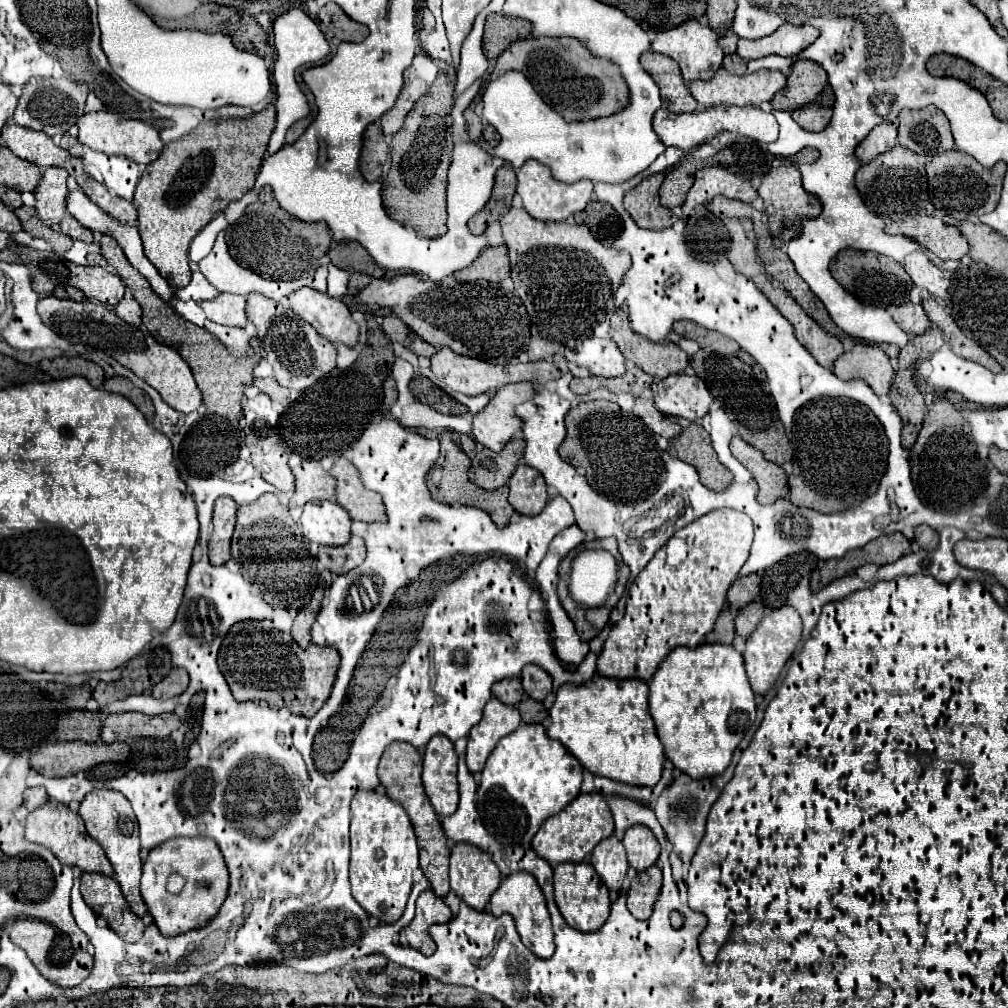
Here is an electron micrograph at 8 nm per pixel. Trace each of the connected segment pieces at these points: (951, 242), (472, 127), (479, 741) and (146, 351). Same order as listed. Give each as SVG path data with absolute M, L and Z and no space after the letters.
M917 215L907 221L889 223L887 233L909 235L941 259L957 261L969 253L969 243L963 239L963 233L953 225L945 225L933 215Z
M471 103L471 105L465 109L465 121L467 121L467 129L469 129L471 141L479 141L479 139L481 139L483 125L481 125L479 115L475 113L475 103Z
M493 697L485 707L483 719L469 731L469 741L467 741L469 771L471 773L481 771L497 741L515 731L519 723L521 715L517 707L507 707L505 703L499 703L499 699Z
M47 295L39 299L37 311L43 323L51 327L57 335L67 339L69 343L83 343L101 349L109 357L119 361L123 367L131 369L137 377L141 377L145 383L157 389L159 395L163 395L163 401L173 409L183 413L191 413L199 409L201 391L193 379L187 361L171 347L157 343L153 335L119 319L111 307L93 301L71 301L71 299L57 299L55 295Z

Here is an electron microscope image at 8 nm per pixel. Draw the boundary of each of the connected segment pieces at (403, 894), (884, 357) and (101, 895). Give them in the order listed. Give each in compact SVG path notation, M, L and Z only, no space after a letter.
M359 791L351 801L351 887L355 901L383 923L395 923L403 911L413 885L413 871L419 867L417 839L405 809L379 791Z
M857 343L851 351L843 353L835 365L835 375L839 379L863 379L877 395L885 395L893 383L893 367L889 355L871 343Z
M83 873L81 895L85 903L93 907L93 911L101 915L123 941L139 941L145 931L145 923L131 911L131 907L127 907L121 887L113 877L105 877L99 873Z

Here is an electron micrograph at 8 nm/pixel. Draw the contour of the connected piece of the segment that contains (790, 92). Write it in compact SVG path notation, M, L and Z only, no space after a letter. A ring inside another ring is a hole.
M795 61L787 77L787 87L777 91L771 99L773 109L799 109L823 91L827 83L827 73L819 63Z

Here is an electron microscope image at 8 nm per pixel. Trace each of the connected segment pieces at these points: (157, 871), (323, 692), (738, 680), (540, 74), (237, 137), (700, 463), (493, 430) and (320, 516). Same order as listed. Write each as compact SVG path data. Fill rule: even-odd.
M177 837L169 839L149 851L147 861L143 863L143 875L141 875L141 895L147 903L149 913L153 915L153 921L161 929L163 935L179 935L193 927L203 927L221 907L227 895L229 885L229 873L223 861L223 855L217 847L217 843L209 837Z
M269 629L261 635L245 635L245 633L229 633L223 639L221 651L219 651L219 669L227 681L233 681L233 685L239 685L239 701L267 701L271 707L287 707L291 713L301 713L305 717L313 717L321 705L327 701L335 673L339 667L339 653L335 647L323 645L317 647L315 643L309 643L307 649L301 649L299 643L289 633Z
M703 643L695 649L675 647L649 682L649 713L665 747L665 755L677 769L693 779L723 773L731 763L731 755L741 743L745 729L755 721L755 693L745 673L743 655L733 645L721 643Z
M531 37L511 43L511 47L507 47L507 51L497 57L491 77L499 77L513 69L521 71L533 83L535 91L543 97L543 101L567 121L607 117L627 105L629 91L619 75L619 69L605 59L593 57L577 39L571 37Z
M273 103L245 119L203 121L181 139L167 143L159 159L143 171L133 199L139 213L137 229L147 259L171 287L185 287L189 283L189 243L201 227L215 213L225 211L229 201L241 199L253 187L273 127Z
M691 423L681 431L679 437L669 441L669 453L693 465L699 471L701 483L711 491L727 489L733 481L731 471L719 463L709 433L697 423Z
M529 381L501 387L489 405L473 417L471 435L475 441L493 451L501 451L523 427L523 421L515 415L515 407L531 399L531 395L535 395L535 387Z
M323 501L319 505L307 503L301 515L303 535L309 541L319 545L343 545L351 535L351 517L339 505L331 501Z

